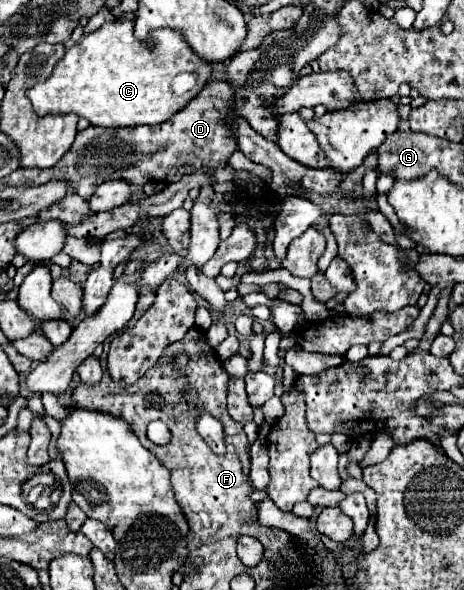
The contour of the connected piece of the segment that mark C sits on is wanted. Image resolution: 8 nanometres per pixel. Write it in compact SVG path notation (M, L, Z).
M114 20L112 24L104 24L100 30L82 34L80 42L66 50L62 60L54 66L52 74L32 86L26 94L34 106L36 116L48 114L78 114L80 118L90 120L92 126L138 126L138 124L162 124L172 114L182 110L192 98L200 94L204 84L210 78L212 66L198 58L192 48L180 38L174 30L156 30L156 44L148 48L134 36L132 20Z

